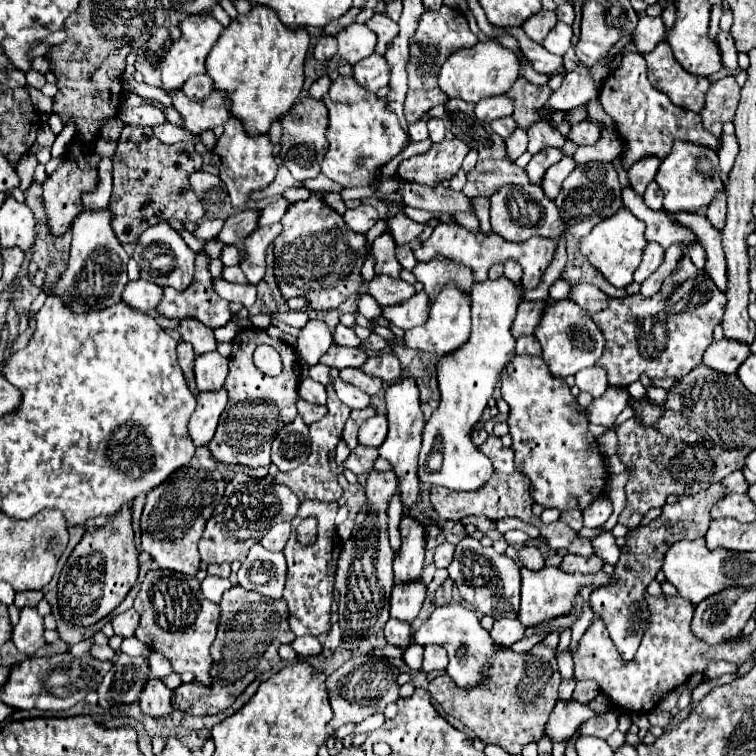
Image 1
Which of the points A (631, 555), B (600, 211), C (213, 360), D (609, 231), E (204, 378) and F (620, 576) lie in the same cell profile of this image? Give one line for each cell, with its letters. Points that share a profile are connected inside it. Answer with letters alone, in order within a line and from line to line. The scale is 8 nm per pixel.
A F
B
C E
D

